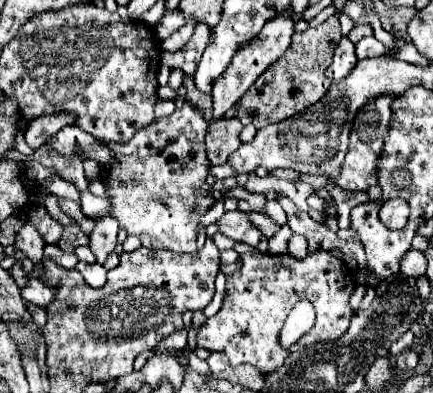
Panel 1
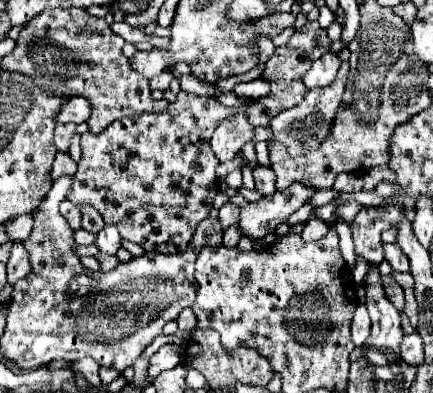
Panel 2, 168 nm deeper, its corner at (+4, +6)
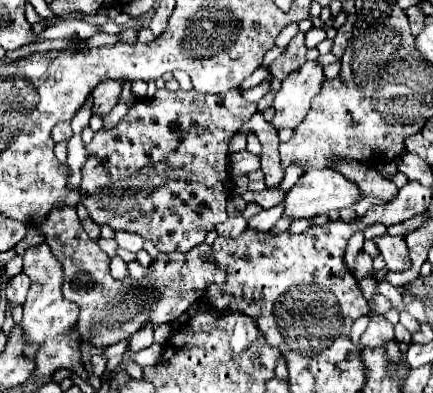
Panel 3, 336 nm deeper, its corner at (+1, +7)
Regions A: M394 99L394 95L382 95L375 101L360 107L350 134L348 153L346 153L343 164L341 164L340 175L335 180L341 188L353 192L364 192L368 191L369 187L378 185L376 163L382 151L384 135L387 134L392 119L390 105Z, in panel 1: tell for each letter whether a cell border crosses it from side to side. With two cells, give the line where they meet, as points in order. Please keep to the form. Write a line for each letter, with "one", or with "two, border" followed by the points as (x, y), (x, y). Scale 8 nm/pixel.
A: one

